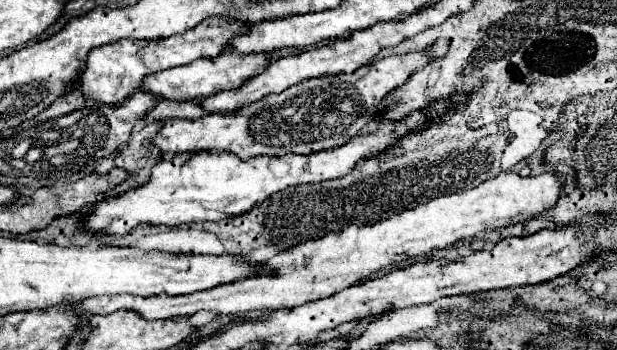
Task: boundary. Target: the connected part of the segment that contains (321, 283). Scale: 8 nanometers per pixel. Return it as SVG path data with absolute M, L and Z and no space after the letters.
M499 173L495 179L489 179L485 183L481 183L479 187L461 191L461 193L453 193L453 195L443 195L437 199L431 199L425 205L417 205L413 209L405 209L399 215L393 215L385 221L379 221L375 225L349 225L349 229L343 229L339 233L329 233L321 239L313 239L307 241L303 245L297 245L285 253L279 253L275 257L271 257L269 261L265 261L265 267L271 269L275 275L261 275L261 277L249 277L245 281L237 281L233 285L219 285L217 289L211 291L201 291L201 293L193 293L193 295L159 295L159 297L133 297L133 295L113 295L113 297L91 297L89 301L83 301L79 305L73 305L73 309L77 313L91 313L91 315L107 315L119 309L133 309L137 313L143 313L145 319L171 319L171 317L189 317L201 309L207 311L217 311L217 313L243 313L243 311L253 311L253 309L269 309L269 311L277 311L283 307L297 307L315 299L323 299L323 297L331 297L333 293L339 293L363 279L367 279L369 275L385 269L387 265L395 265L401 261L407 261L411 257L423 257L429 255L433 249L449 249L453 247L457 241L465 241L475 237L477 233L485 231L485 229L499 229L499 227L509 227L509 225L517 225L523 223L527 219L539 217L541 213L545 213L547 209L551 209L557 199L561 197L563 191L563 181L559 179L559 175L555 173L543 173L543 175L535 175L535 177L519 177L517 173Z

